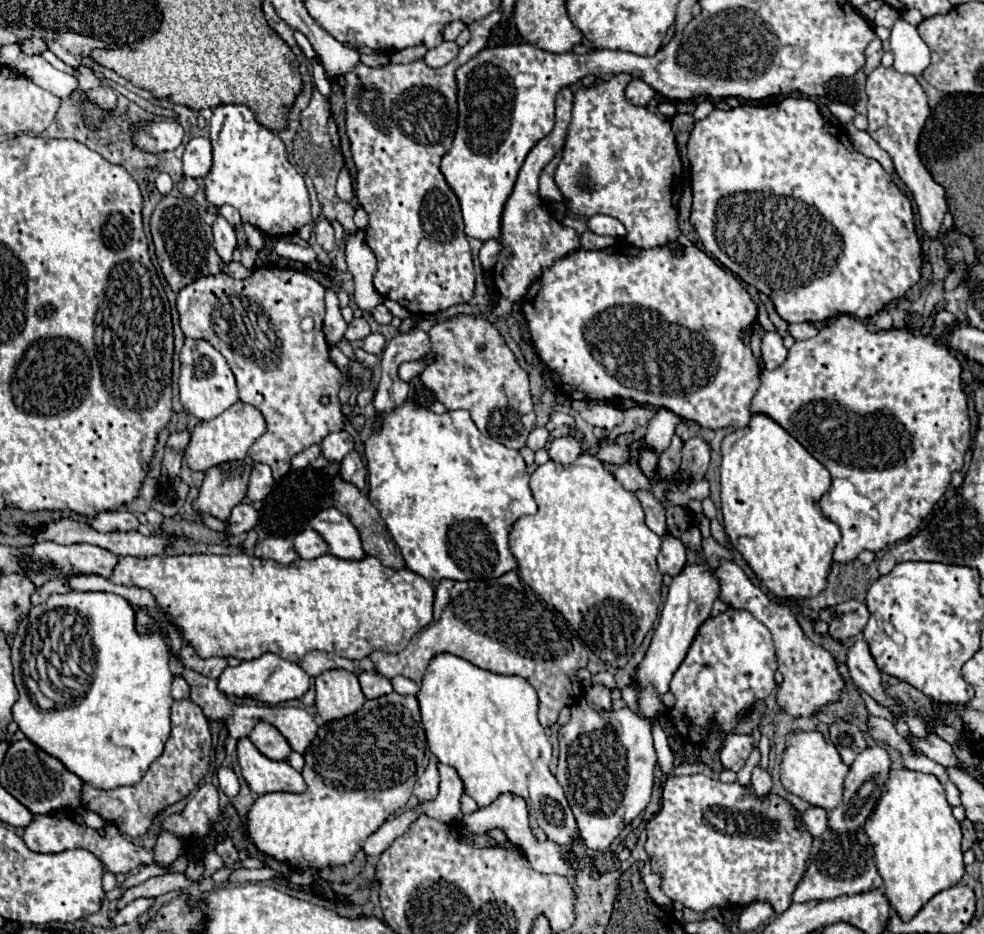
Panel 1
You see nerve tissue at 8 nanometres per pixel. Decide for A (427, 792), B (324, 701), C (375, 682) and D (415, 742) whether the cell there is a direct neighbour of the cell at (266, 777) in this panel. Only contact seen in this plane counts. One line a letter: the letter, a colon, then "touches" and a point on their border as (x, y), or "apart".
A: apart
B: apart
C: apart
D: touches (290, 791)

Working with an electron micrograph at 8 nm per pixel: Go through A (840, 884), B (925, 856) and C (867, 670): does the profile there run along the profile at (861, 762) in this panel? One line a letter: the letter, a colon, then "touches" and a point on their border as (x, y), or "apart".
A: touches (844, 832)
B: touches (878, 800)
C: apart

